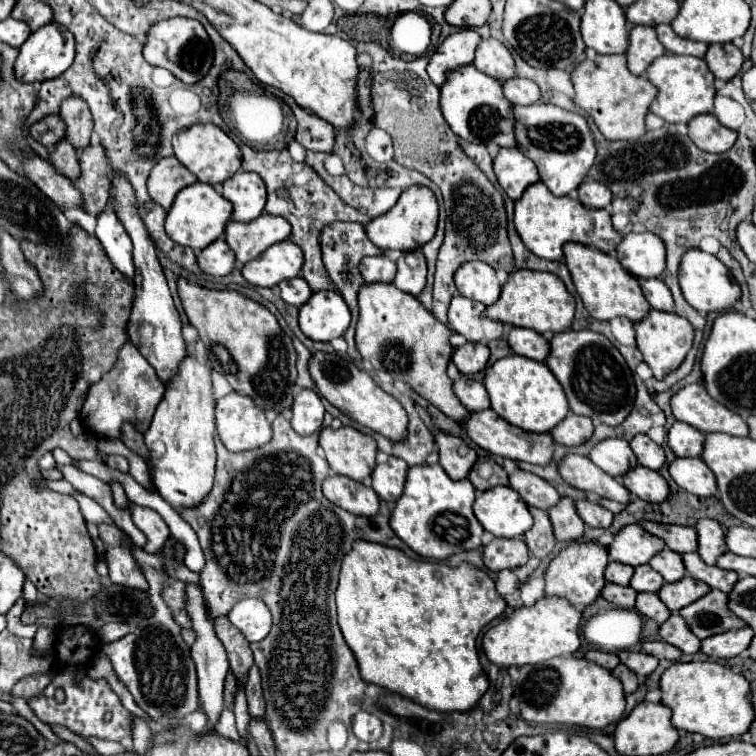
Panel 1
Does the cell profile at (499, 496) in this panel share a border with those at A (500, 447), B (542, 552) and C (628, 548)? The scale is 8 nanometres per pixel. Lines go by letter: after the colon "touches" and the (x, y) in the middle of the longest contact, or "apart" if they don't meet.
A: apart
B: touches (532, 521)
C: apart

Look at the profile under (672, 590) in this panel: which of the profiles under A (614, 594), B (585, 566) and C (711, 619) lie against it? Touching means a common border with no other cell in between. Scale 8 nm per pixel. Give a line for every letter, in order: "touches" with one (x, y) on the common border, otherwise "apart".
A: apart
B: apart
C: touches (695, 601)

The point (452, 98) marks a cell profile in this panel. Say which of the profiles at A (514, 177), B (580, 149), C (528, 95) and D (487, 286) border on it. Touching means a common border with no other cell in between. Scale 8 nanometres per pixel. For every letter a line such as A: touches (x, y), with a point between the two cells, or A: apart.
A: touches (508, 147)
B: touches (513, 126)
C: touches (505, 95)
D: apart

